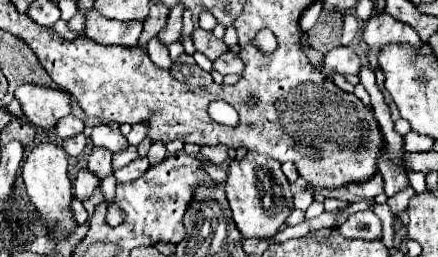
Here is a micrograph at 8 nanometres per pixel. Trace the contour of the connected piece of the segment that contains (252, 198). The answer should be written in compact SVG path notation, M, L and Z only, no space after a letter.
M247 154L243 160L233 160L229 168L229 176L225 182L227 200L233 212L233 220L243 238L259 238L267 240L279 226L285 222L287 214L293 210L293 192L289 180L281 172L281 164L273 158L265 158L261 154Z

